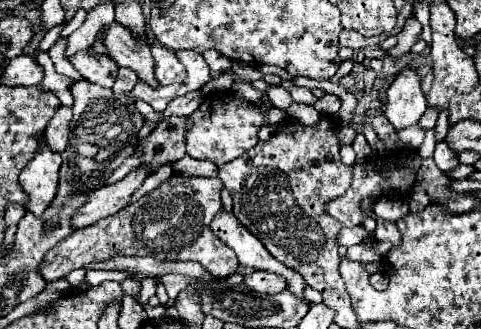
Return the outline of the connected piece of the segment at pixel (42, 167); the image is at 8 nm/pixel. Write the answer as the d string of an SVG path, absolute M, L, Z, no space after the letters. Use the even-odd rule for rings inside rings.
M40 140L40 150L34 160L22 170L18 176L18 184L28 196L26 200L26 212L32 212L34 216L40 216L56 198L58 192L58 170L60 170L62 158L56 152L50 152L48 144Z

